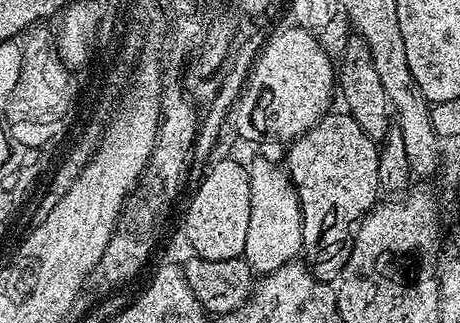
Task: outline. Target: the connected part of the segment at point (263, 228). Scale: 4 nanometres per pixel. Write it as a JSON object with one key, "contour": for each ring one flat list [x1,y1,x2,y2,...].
{"contour":[[257,160,248,165,251,222,247,225,247,246,243,258,257,274,274,272,279,270,279,266,292,264,301,252,301,204,297,201,293,183,289,181,288,171,280,163,277,164,269,160]]}

